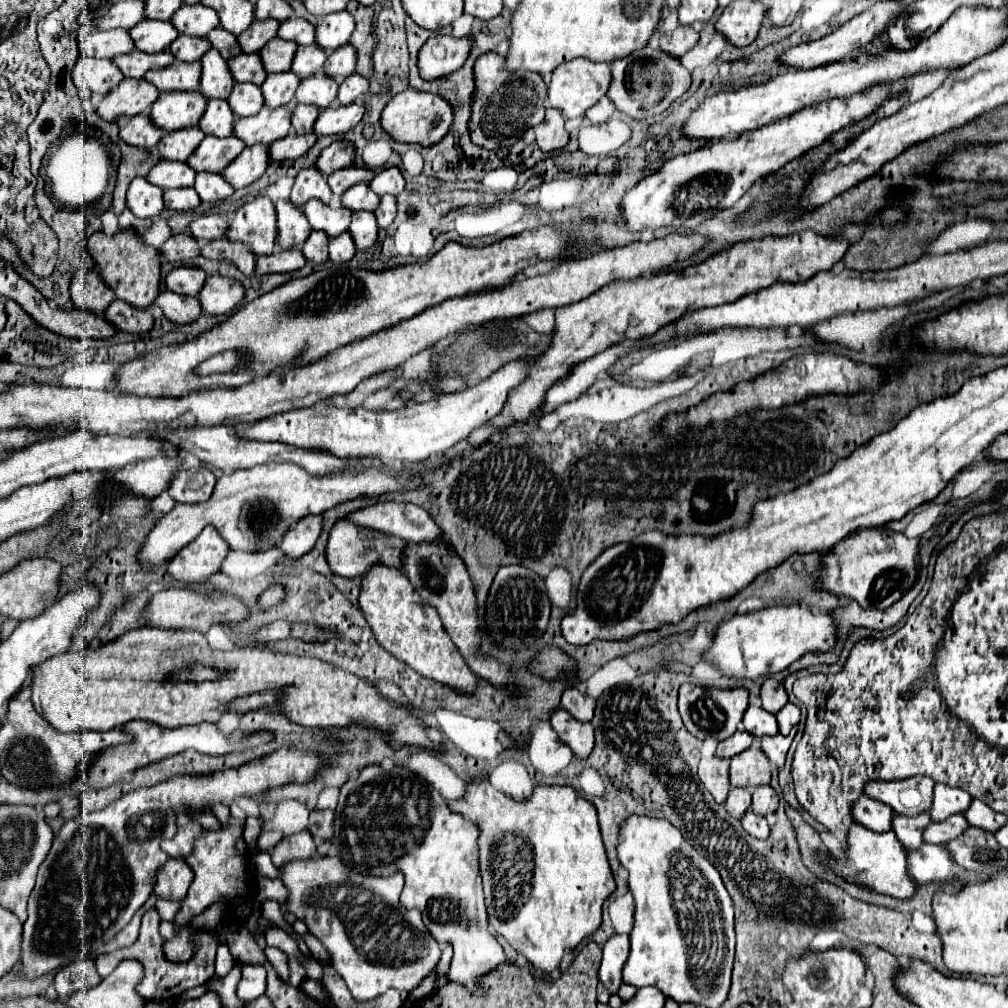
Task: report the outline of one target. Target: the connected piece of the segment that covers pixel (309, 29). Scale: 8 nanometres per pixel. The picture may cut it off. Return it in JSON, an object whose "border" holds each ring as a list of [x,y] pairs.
{"border":[[[289,18],[289,20],[281,22],[277,36],[283,40],[293,40],[301,46],[307,46],[307,44],[313,44],[315,26],[303,18]]]}

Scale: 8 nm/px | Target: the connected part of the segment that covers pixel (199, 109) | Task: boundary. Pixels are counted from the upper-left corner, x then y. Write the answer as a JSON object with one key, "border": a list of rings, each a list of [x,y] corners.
{"border":[[[163,92],[151,108],[151,120],[163,130],[197,126],[205,114],[205,96],[201,92]]]}

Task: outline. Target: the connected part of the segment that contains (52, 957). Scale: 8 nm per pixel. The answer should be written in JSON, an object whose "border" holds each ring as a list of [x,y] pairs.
{"border":[[[279,748],[273,754],[255,758],[239,768],[219,770],[211,774],[181,774],[149,788],[131,790],[123,798],[111,802],[107,808],[99,812],[67,820],[59,830],[47,858],[39,866],[37,884],[29,896],[29,906],[27,906],[29,918],[23,922],[23,934],[21,934],[21,964],[19,964],[21,974],[29,980],[39,978],[49,970],[73,962],[73,958],[77,960],[89,956],[91,952],[101,948],[103,942],[107,944],[119,930],[123,930],[129,924],[137,908],[141,908],[149,898],[149,894],[153,892],[153,872],[157,872],[157,868],[161,868],[161,864],[169,860],[169,856],[161,852],[159,844],[163,836],[177,834],[177,812],[211,810],[213,804],[237,802],[243,796],[261,796],[271,788],[281,788],[287,784],[305,784],[313,780],[321,770],[327,770],[329,764],[331,756],[327,752]]]}

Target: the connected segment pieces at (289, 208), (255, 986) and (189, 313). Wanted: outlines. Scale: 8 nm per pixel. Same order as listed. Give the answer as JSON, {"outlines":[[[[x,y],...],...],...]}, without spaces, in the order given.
{"outlines":[[[[279,200],[275,208],[277,208],[277,244],[281,248],[303,248],[305,240],[311,234],[311,228],[301,208],[297,208],[291,200]]],[[[247,964],[243,968],[241,982],[237,986],[237,998],[243,1002],[255,1000],[257,996],[265,994],[265,968],[263,964]]],[[[161,292],[155,300],[165,318],[175,324],[189,324],[201,316],[201,302],[197,296],[177,296],[175,292]]]]}

